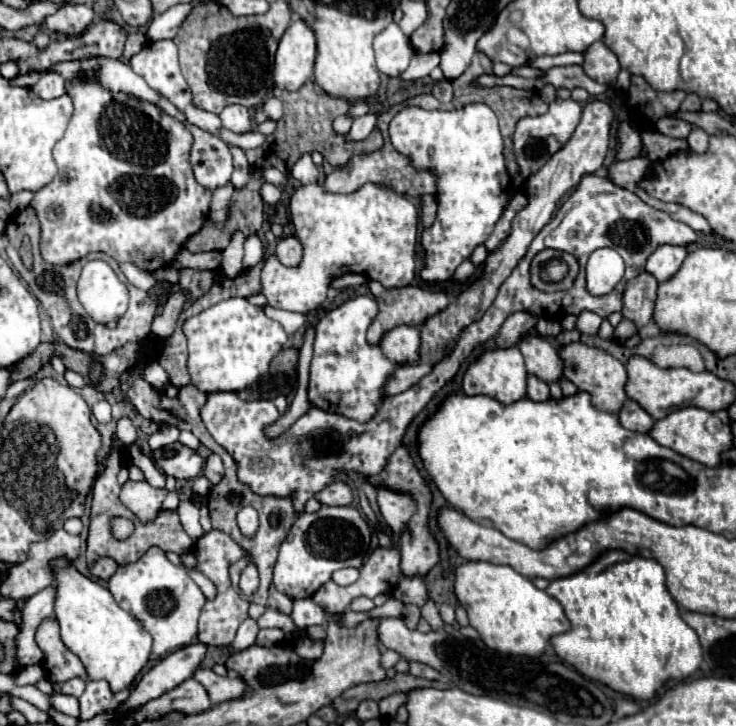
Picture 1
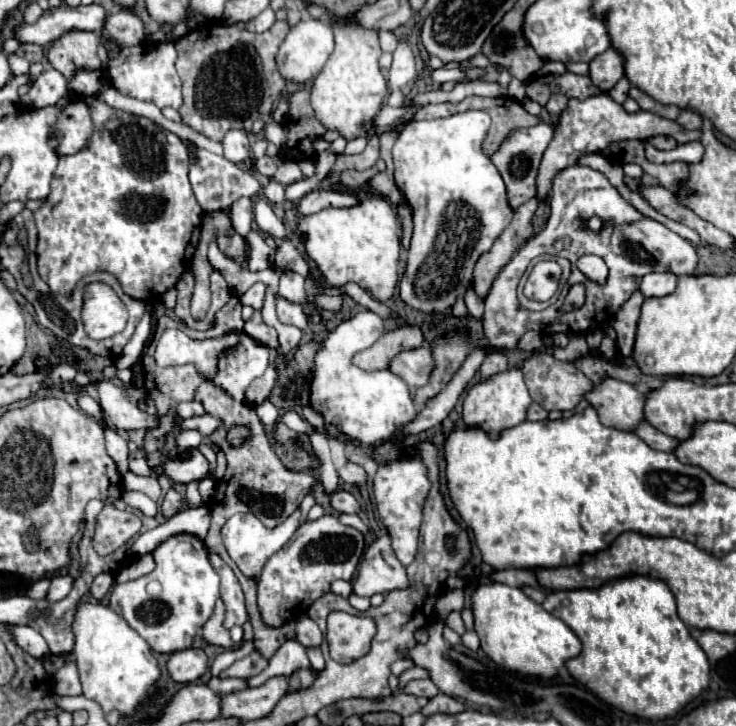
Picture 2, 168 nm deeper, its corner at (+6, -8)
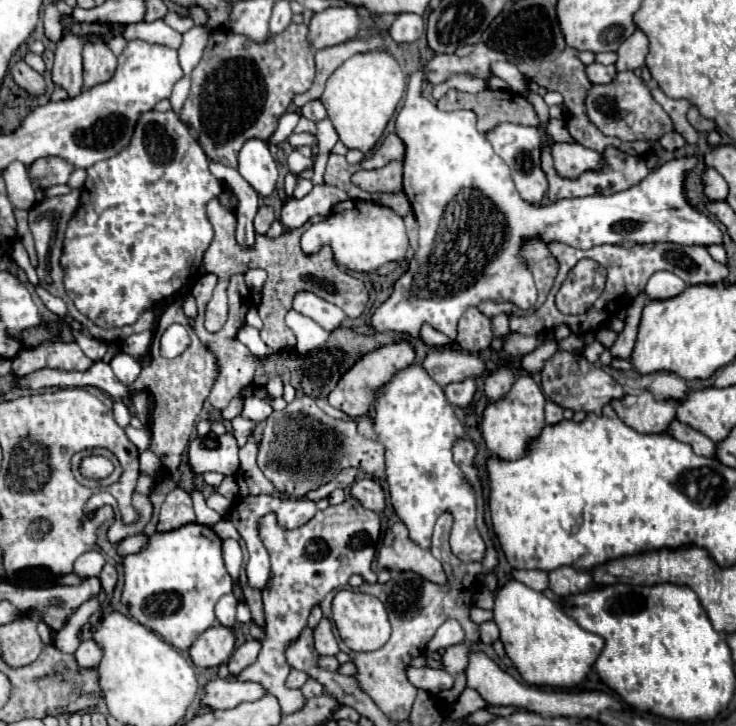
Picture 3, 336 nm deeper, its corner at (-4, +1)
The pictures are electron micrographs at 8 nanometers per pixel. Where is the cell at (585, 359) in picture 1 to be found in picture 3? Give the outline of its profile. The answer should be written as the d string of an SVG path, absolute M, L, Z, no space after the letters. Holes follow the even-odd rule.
M649 390L639 394L625 394L623 398L611 400L617 416L641 434L665 432L667 424L675 420L675 404L669 400L657 400Z

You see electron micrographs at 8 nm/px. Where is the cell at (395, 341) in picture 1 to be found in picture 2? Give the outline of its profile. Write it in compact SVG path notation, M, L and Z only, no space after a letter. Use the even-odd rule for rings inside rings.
M419 347L419 349L399 353L391 361L391 371L395 375L399 375L409 387L419 389L419 387L427 385L431 373L433 373L433 365L435 365L435 361L433 361L431 349Z

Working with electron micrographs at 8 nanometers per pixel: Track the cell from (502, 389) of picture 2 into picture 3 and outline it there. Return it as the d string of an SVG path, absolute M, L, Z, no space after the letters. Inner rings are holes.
M521 374L513 382L511 390L501 400L487 402L487 406L483 410L483 420L481 420L481 432L483 432L483 438L485 438L489 452L503 458L503 460L517 460L519 456L525 456L529 440L533 440L541 432L541 428L545 426L543 404L545 404L543 390L533 380L531 374ZM503 406L507 406L507 408L513 406L513 408L509 408L511 412L503 412L503 410L507 410Z

